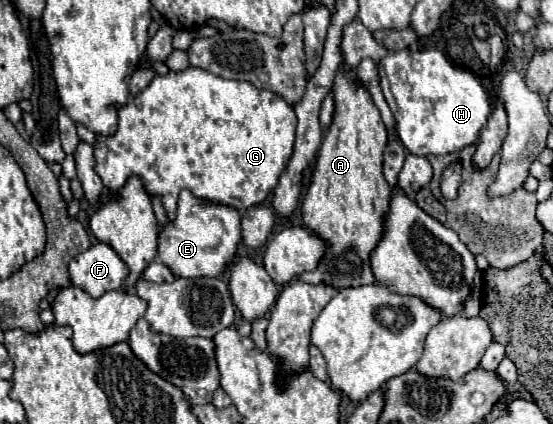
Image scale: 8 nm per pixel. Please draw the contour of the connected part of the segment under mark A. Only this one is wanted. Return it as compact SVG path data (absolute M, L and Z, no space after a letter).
M338 72L332 90L336 98L336 114L322 138L314 174L302 200L302 222L326 242L326 252L318 262L318 268L303 272L300 280L340 290L376 282L368 258L384 236L384 220L392 188L382 176L382 154L388 142L388 132L370 92L354 80L352 72Z

